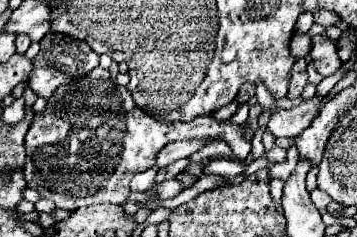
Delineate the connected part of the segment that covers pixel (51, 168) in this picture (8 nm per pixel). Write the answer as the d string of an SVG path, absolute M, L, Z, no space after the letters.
M94 68L82 80L74 80L70 84L58 86L54 94L48 98L46 110L34 114L30 130L26 134L26 166L24 178L28 188L34 188L40 198L52 200L58 208L76 210L90 204L126 204L130 196L130 180L134 174L148 170L154 166L154 156L168 144L176 140L190 140L190 138L218 138L222 136L224 142L232 148L232 152L244 160L250 154L250 142L242 138L242 128L232 122L216 122L210 116L194 118L194 122L160 122L152 118L148 112L140 110L132 100L132 94L118 86L116 80L104 68Z

